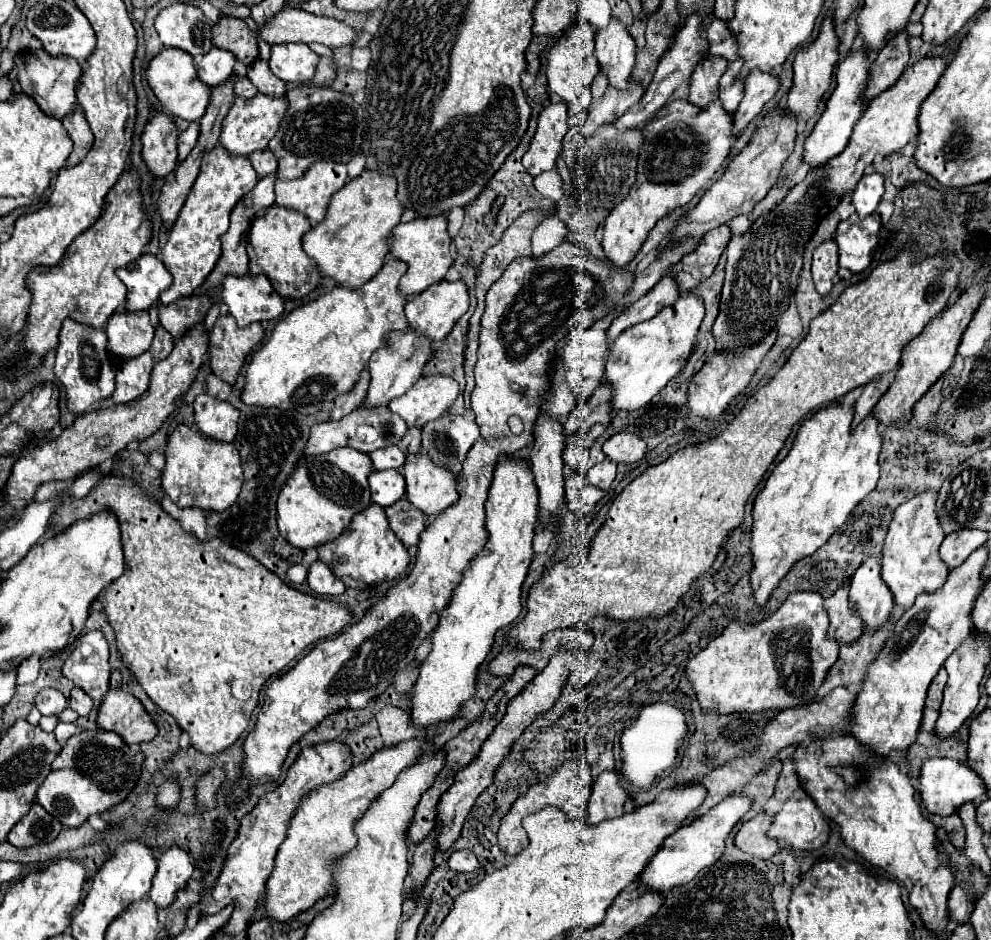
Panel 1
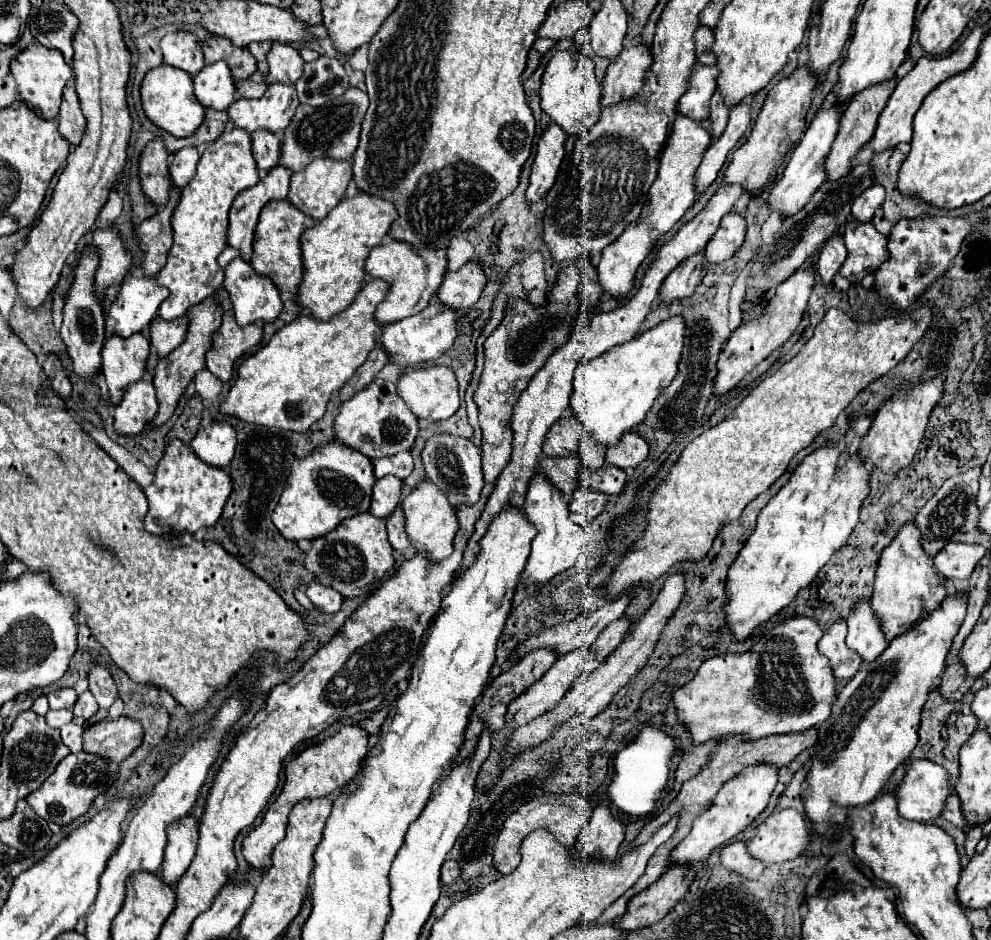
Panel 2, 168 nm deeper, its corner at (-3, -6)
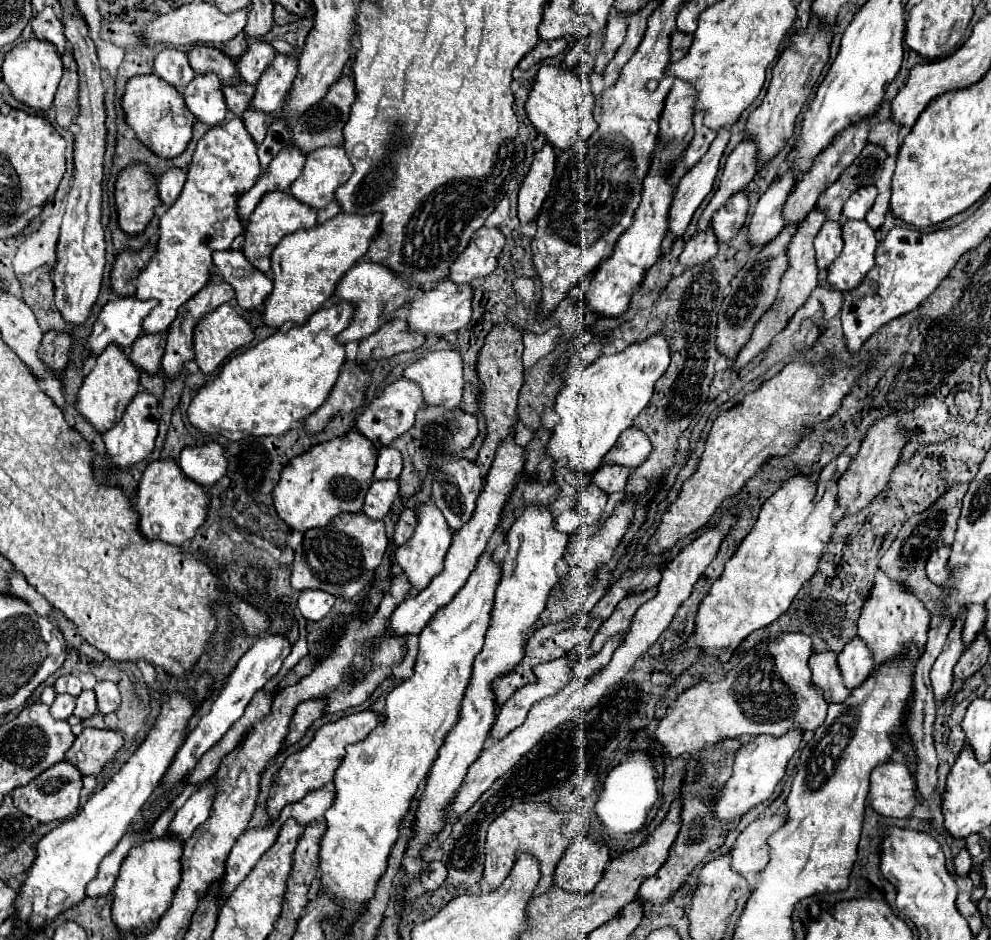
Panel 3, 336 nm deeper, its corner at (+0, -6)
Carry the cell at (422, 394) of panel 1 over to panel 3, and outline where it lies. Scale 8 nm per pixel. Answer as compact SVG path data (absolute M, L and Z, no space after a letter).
M431 351L423 359L409 365L403 373L411 381L417 381L423 389L427 405L443 405L455 409L463 397L463 359L457 351Z

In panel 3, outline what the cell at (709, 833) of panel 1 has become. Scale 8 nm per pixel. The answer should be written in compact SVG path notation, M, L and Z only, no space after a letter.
M789 729L781 737L771 737L771 735L755 735L747 745L743 745L735 753L735 765L733 765L733 775L727 781L725 789L717 795L715 801L715 819L719 821L739 821L751 807L763 803L769 799L777 787L777 783L785 775L785 767L793 753L797 751L799 743L803 741L803 729Z

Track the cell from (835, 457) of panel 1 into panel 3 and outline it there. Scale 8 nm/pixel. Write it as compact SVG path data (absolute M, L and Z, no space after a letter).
M795 475L763 503L757 523L701 601L695 617L695 631L683 643L685 647L699 647L705 655L713 655L721 663L727 663L749 633L767 627L789 609L801 585L817 571L819 557L833 535L831 517L837 507L837 495L827 491L819 503L813 503L813 497L815 481Z

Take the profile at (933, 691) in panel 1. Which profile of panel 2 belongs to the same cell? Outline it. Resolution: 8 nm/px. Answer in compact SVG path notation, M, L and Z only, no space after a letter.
M950 661L950 665L946 667L940 685L938 685L938 693L948 701L960 701L962 695L972 687L972 681L964 681L964 669L960 669L960 665L956 665L956 661Z

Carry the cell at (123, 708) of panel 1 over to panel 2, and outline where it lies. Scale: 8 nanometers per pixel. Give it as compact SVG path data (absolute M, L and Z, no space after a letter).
M132 717L102 719L84 731L84 749L112 763L122 763L142 745L144 729Z

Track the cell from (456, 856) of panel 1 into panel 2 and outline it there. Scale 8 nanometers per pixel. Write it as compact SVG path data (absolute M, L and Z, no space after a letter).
M448 859L444 865L442 865L442 883L456 883L462 875L462 869L460 865L454 861L454 859Z

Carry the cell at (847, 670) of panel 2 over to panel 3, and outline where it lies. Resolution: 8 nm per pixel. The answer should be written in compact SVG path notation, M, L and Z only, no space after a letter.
M813 653L809 659L811 685L821 689L827 703L843 703L849 697L841 681L841 671L837 669L837 655L833 653Z

